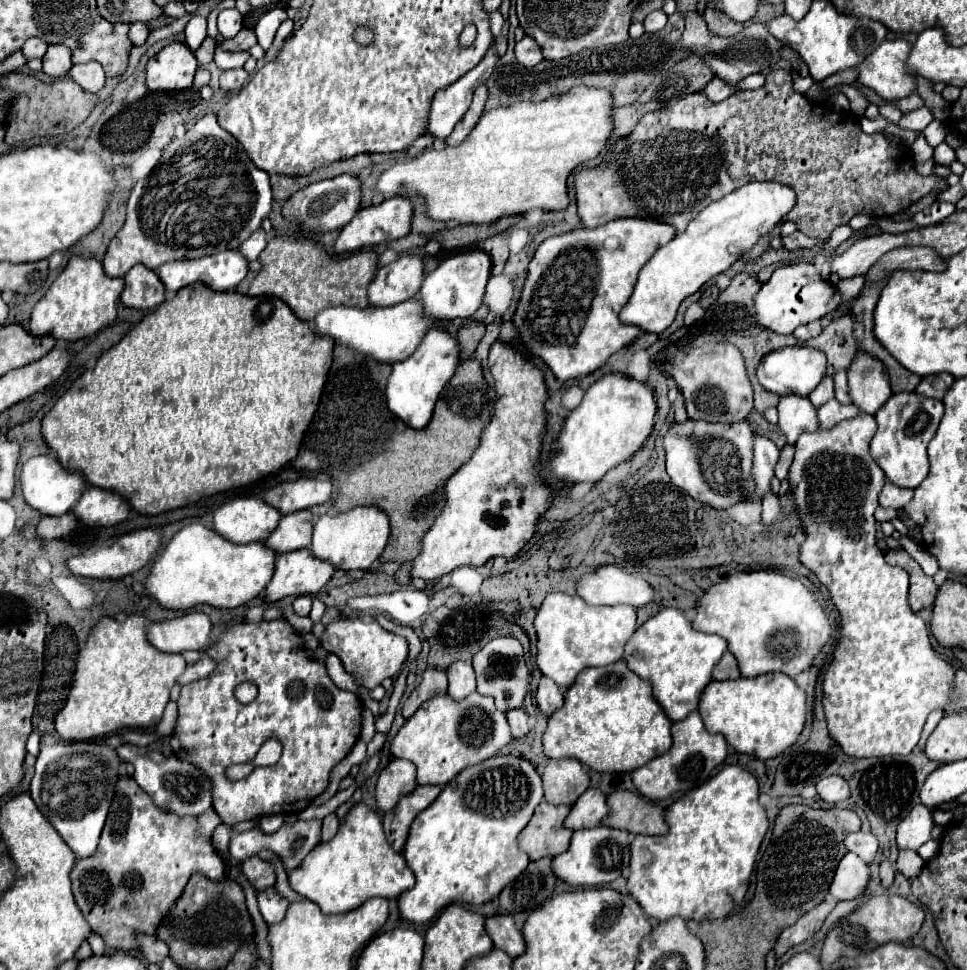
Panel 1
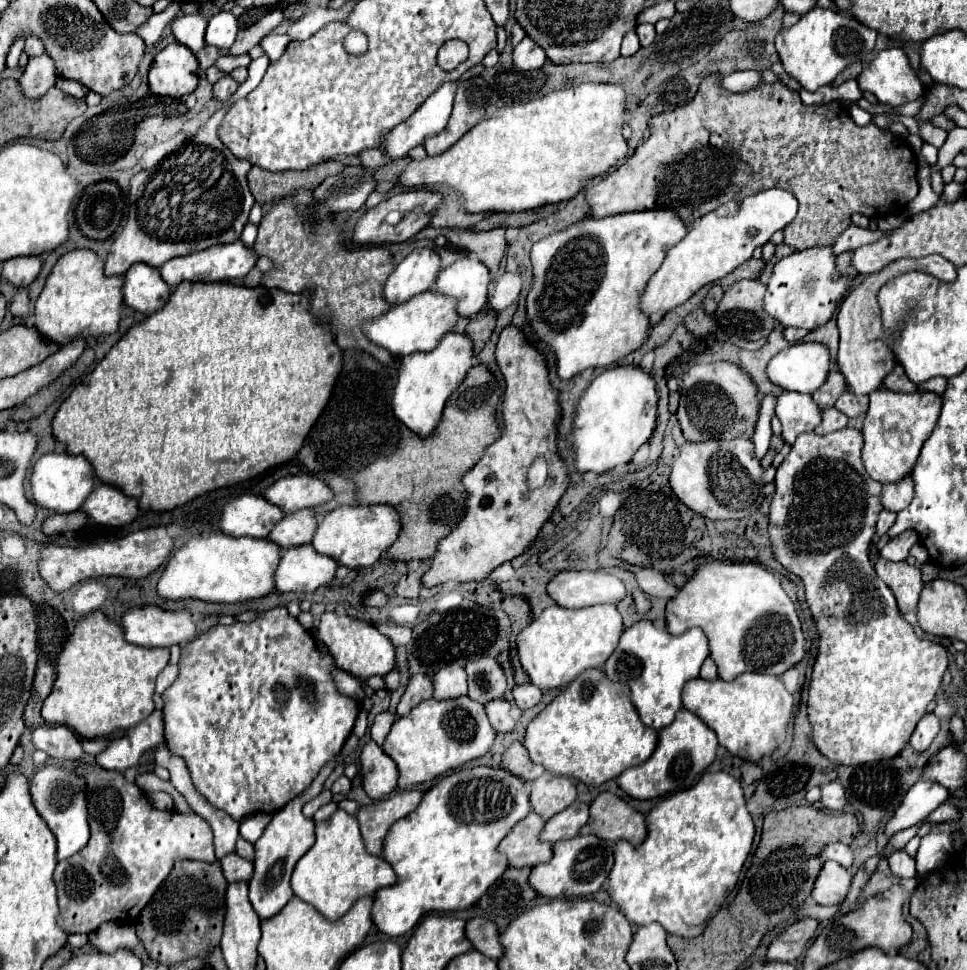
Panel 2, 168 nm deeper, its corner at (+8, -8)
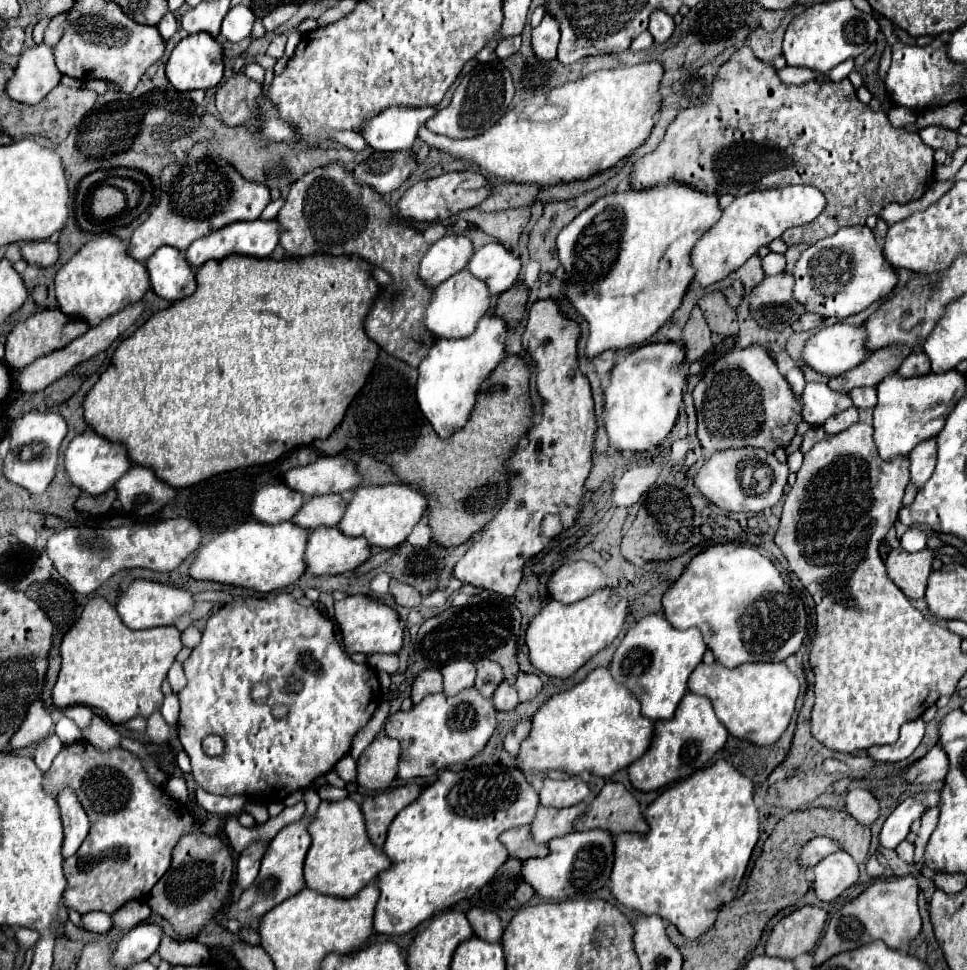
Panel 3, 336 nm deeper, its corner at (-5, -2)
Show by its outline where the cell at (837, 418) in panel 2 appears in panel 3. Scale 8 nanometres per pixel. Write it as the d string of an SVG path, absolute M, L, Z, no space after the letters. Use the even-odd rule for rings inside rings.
M852 406L852 408L828 418L824 424L824 430L826 430L826 434L838 434L856 422L858 422L858 410Z

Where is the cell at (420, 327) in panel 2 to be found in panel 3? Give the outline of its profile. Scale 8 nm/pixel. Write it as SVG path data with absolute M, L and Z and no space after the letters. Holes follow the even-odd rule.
M462 270L448 280L444 280L438 288L432 292L432 300L424 310L422 322L428 332L432 332L436 338L464 338L474 332L474 326L478 320L488 312L490 308L490 292L486 290L486 284L474 276L468 274L468 270Z

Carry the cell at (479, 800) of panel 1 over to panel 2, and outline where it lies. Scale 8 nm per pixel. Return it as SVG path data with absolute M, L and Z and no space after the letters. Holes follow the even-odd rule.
M479 766L479 768L465 768L461 772L455 772L451 776L445 776L441 778L431 790L425 792L419 808L415 808L409 816L405 816L403 820L399 820L397 824L393 824L393 828L389 828L389 836L385 836L385 852L383 852L383 858L393 866L395 870L395 876L397 876L397 882L389 888L383 888L383 890L377 890L375 896L373 896L373 924L377 926L377 930L381 934L387 934L387 936L403 936L405 932L413 930L417 926L417 922L427 914L427 912L455 912L455 910L465 910L469 906L473 906L483 894L485 890L489 888L489 884L493 884L497 878L501 878L501 874L507 870L507 860L505 856L501 856L497 852L497 844L505 838L505 834L519 822L523 820L527 814L531 812L531 804L529 804L529 792L527 792L527 786L521 778L513 776L509 770L505 768L487 768L487 766Z

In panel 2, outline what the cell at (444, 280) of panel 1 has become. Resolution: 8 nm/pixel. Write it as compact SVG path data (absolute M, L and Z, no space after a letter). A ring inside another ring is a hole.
M465 256L439 272L433 290L457 298L461 316L473 316L487 304L489 282L489 268L479 258Z

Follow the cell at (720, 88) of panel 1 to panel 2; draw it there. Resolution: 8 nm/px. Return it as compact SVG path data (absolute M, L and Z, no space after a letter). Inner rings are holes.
M757 70L733 72L723 78L723 88L729 92L747 92L747 90L757 88L761 84L763 84L763 74Z

